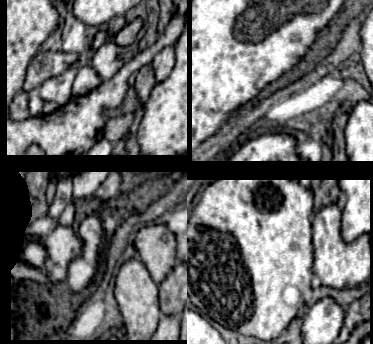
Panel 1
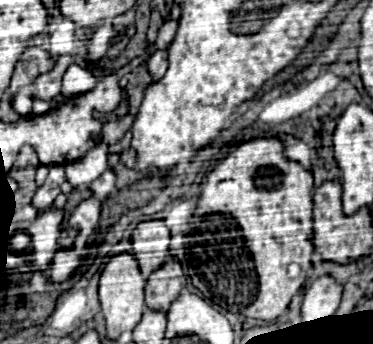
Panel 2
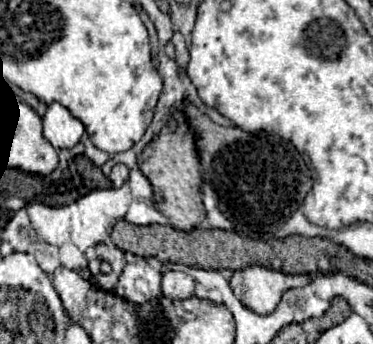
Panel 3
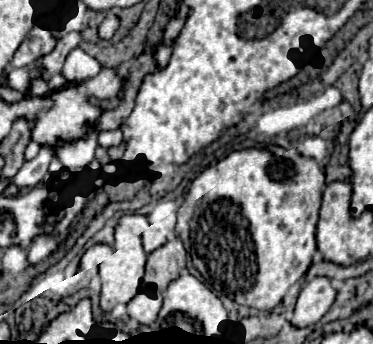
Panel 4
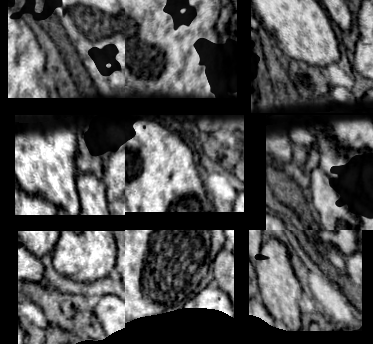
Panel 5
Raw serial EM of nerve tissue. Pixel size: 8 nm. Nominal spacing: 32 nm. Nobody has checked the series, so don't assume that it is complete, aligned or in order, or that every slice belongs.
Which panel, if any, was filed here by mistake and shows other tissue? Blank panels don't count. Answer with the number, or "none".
3

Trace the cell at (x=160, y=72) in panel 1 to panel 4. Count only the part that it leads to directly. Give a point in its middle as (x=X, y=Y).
(x=163, y=54)

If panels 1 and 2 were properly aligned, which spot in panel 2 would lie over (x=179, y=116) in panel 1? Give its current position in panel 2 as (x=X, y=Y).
(x=175, y=121)

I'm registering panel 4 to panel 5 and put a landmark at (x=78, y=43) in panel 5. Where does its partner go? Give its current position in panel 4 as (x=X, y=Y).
(x=340, y=22)

